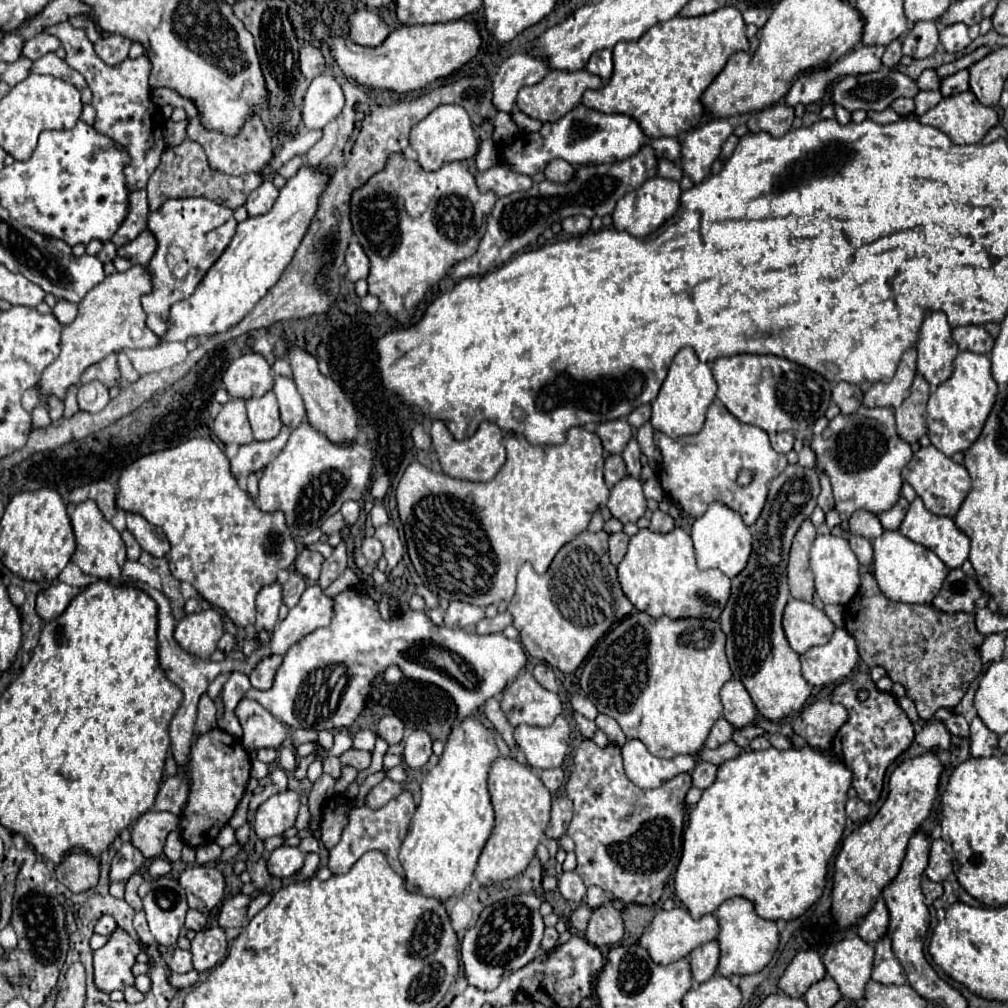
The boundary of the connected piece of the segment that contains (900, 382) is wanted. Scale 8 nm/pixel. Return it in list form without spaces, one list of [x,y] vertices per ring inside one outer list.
[[[915,349],[905,351],[895,377],[887,383],[873,383],[871,389],[865,393],[863,405],[865,407],[889,407],[889,409],[899,407],[909,397],[909,389],[915,377],[915,359],[917,359]]]

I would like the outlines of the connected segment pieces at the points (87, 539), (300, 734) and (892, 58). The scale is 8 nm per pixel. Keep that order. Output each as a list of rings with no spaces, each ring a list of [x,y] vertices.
[[[83,501],[77,505],[77,509],[71,515],[71,525],[73,525],[73,533],[75,533],[75,543],[77,549],[71,557],[71,561],[75,565],[81,567],[83,573],[95,577],[95,579],[105,579],[105,581],[121,581],[123,577],[123,565],[127,561],[127,553],[125,553],[125,543],[119,535],[119,531],[103,519],[101,511],[97,509],[95,501]]]
[[[295,729],[291,733],[291,741],[293,741],[293,747],[299,747],[301,743],[317,741],[317,731],[315,729]]]
[[[895,39],[893,43],[887,45],[887,51],[883,53],[883,65],[891,69],[891,67],[895,67],[901,61],[901,57],[903,57],[903,53],[901,53],[901,41]]]

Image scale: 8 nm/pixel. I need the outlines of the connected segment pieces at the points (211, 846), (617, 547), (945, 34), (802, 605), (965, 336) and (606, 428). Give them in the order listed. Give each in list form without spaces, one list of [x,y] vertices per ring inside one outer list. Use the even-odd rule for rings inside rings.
[[[216,842],[206,843],[196,848],[196,863],[203,865],[211,863],[220,857],[223,848]]]
[[[623,531],[609,535],[609,557],[613,565],[619,565],[623,561],[627,553],[627,543],[629,543],[629,537]]]
[[[959,23],[959,25],[951,25],[951,27],[943,27],[939,31],[939,41],[947,53],[963,51],[971,43],[969,33],[967,33],[967,25]]]
[[[791,599],[783,613],[783,629],[795,653],[805,653],[811,647],[825,645],[835,631],[829,617],[811,603]]]
[[[981,325],[955,327],[953,329],[953,339],[959,345],[959,351],[971,351],[971,353],[989,355],[991,349],[993,349],[993,337]]]
[[[625,417],[601,423],[595,433],[601,437],[607,453],[621,453],[625,445],[633,439],[633,429]]]

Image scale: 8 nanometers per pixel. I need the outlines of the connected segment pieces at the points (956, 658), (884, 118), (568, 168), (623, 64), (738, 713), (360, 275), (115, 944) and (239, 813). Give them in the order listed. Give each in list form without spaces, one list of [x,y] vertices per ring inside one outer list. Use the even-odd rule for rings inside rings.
[[[869,571],[861,575],[861,587],[857,595],[845,605],[845,629],[855,637],[857,651],[865,661],[865,665],[885,667],[889,679],[901,683],[907,689],[907,697],[915,703],[917,713],[923,721],[929,721],[933,713],[941,707],[955,707],[963,699],[969,683],[983,669],[981,657],[975,653],[975,649],[983,643],[985,637],[975,629],[973,613],[949,615],[933,609],[931,605],[909,605],[891,601],[881,593],[873,573]]]
[[[887,107],[887,109],[879,111],[879,113],[867,113],[867,115],[869,115],[871,121],[875,121],[875,123],[879,123],[879,125],[889,125],[889,123],[895,123],[895,121],[901,121],[901,119],[915,119],[915,115],[901,117],[901,115],[897,115],[891,107]]]
[[[553,159],[547,167],[545,167],[545,177],[549,181],[555,181],[555,183],[565,183],[569,181],[571,177],[575,175],[575,167],[563,159]]]
[[[721,7],[709,15],[701,15],[701,17],[673,17],[669,21],[663,21],[663,23],[657,23],[653,25],[639,41],[631,41],[631,43],[617,43],[615,49],[613,49],[613,77],[611,81],[603,87],[603,89],[595,89],[595,91],[585,91],[583,93],[583,105],[589,107],[589,109],[595,109],[595,111],[601,111],[601,113],[623,113],[623,115],[629,115],[633,119],[637,119],[637,123],[641,125],[641,129],[647,133],[647,137],[653,137],[653,139],[659,139],[659,137],[677,137],[679,133],[685,133],[685,131],[691,131],[699,125],[701,117],[703,117],[703,105],[699,101],[701,93],[709,87],[709,83],[717,77],[717,73],[725,67],[725,63],[729,61],[729,57],[737,51],[747,51],[749,49],[749,41],[745,37],[745,21],[741,17],[741,13],[735,9],[735,7]]]
[[[729,679],[723,685],[721,703],[725,707],[723,717],[727,717],[727,721],[731,721],[731,725],[735,725],[737,729],[753,723],[757,709],[755,709],[755,705],[753,705],[753,701],[741,681]]]
[[[351,243],[345,255],[345,265],[347,265],[347,279],[349,281],[359,281],[369,275],[369,259],[359,243]]]
[[[117,929],[107,945],[97,949],[93,955],[95,985],[105,993],[111,993],[115,989],[123,991],[125,987],[135,985],[131,967],[135,965],[135,957],[139,955],[139,951],[141,945],[121,929]]]
[[[247,789],[245,791],[245,795],[243,795],[243,799],[241,799],[241,803],[239,803],[239,807],[237,807],[237,811],[233,813],[233,817],[231,817],[231,821],[229,821],[229,825],[233,827],[233,829],[239,829],[243,823],[247,823],[247,811],[249,811],[249,799],[251,799],[251,791]]]

